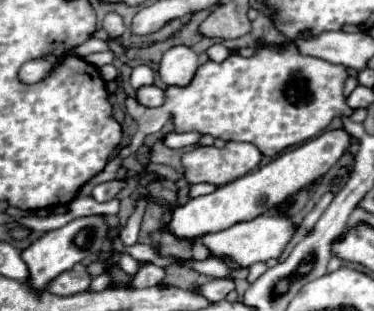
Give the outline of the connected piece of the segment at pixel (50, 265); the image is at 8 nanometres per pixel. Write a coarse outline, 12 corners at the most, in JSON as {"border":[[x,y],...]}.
{"border":[[87,215],[47,231],[21,253],[29,285],[99,253],[109,225]]}

